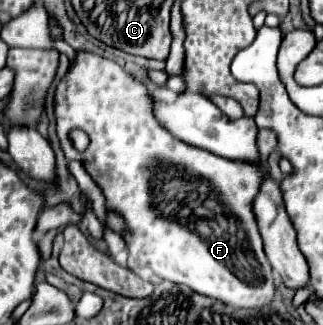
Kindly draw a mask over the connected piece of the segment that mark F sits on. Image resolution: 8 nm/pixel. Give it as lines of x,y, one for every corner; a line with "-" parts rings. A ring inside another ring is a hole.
85,50
77,52
67,74
57,84
53,104
57,136
65,158
77,158
83,162
89,176
101,188
107,210
117,212
125,220
123,240
129,254
129,269
142,277
142,266
147,266
163,280
185,284
199,294
219,298
219,302
227,302
227,306
235,308
263,306
273,298
273,274
263,254
263,240
259,238
255,216
251,214
251,198
255,198
259,182
267,174
265,166
269,152
277,148
275,134
259,130
259,152
263,154
259,166
231,162
203,148
189,146
159,124
153,114
151,90
143,82
135,80
117,62
-
73,128
81,128
89,134
91,144
85,152
77,152
71,146
69,132

